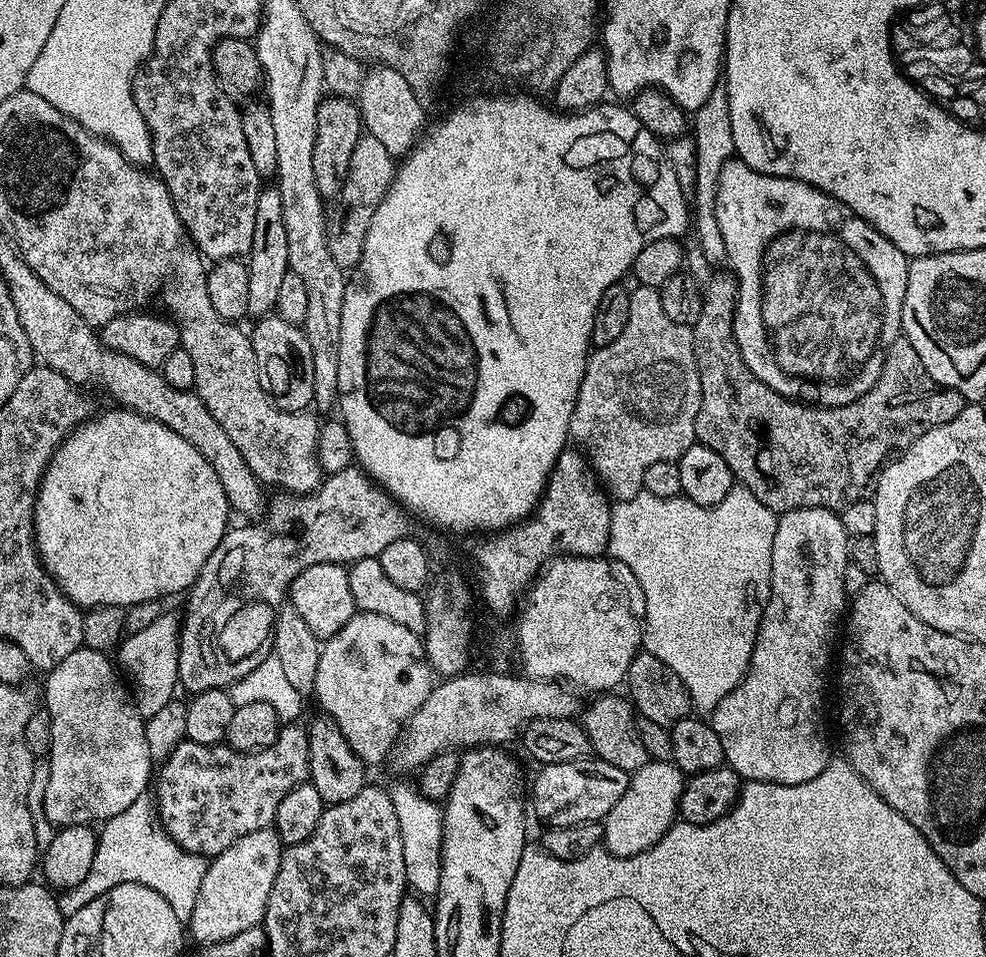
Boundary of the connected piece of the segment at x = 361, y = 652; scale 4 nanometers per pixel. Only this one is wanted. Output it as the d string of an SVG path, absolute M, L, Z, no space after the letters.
M357 611L338 634L323 641L312 692L320 703L319 711L342 730L352 753L365 766L372 766L391 757L404 725L426 702L433 683L421 633L406 630L382 614Z

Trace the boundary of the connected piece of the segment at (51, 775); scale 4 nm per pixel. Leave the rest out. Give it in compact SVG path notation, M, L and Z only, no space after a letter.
M82 646L78 650L74 650L74 654L68 655L63 662L58 662L58 666L50 669L47 673L48 681L42 684L42 704L50 714L50 734L52 735L52 745L46 757L46 763L48 763L48 781L44 784L44 816L52 823L52 826L65 828L71 824L91 825L93 822L96 822L92 820L103 822L114 818L114 814L120 814L136 798L145 795L147 791L146 786L148 784L149 787L151 783L154 772L154 761L146 741L145 719L132 702L129 691L123 679L119 676L117 665L113 661L111 664L108 659L109 657L105 653L98 650L90 650Z

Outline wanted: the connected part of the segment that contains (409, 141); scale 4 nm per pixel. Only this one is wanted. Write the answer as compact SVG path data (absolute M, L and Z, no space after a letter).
M372 66L364 73L362 90L358 97L360 122L363 131L367 135L378 138L378 142L382 142L382 146L386 146L386 150L390 150L390 154L394 158L407 156L425 131L426 119L424 120L424 108L420 105L420 100L416 96L419 96L417 89L412 88L410 82L406 82L406 78L402 78L402 74L398 74L398 70L383 66Z

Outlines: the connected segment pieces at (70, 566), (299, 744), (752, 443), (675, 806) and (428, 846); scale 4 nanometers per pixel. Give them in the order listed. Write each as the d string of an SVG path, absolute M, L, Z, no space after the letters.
M112 406L112 409L110 409L105 416L96 414L85 420L83 424L79 424L79 426L60 443L60 447L57 448L55 454L52 455L52 461L50 461L47 468L45 468L44 476L40 480L40 488L36 491L36 515L34 517L36 552L40 556L40 562L44 565L44 569L52 575L52 579L56 581L61 592L63 592L69 600L73 600L81 610L97 608L98 606L118 606L119 608L127 610L130 605L137 604L138 602L160 600L161 598L165 598L164 596L174 595L175 592L180 592L180 594L187 593L188 589L192 587L192 584L198 578L202 566L206 566L206 558L210 558L210 554L214 554L214 546L218 546L218 542L222 542L224 533L228 531L230 527L228 516L230 517L230 509L228 499L226 498L226 490L222 490L222 482L218 482L218 474L214 474L214 466L208 460L204 460L202 454L198 454L198 450L194 450L194 446L190 446L190 442L186 442L186 438L182 438L182 434L174 434L174 430L162 426L162 422L154 422L142 414L131 412L129 408Z
M296 722L281 727L278 738L270 746L257 752L239 752L228 747L227 743L199 744L190 739L183 739L164 760L159 761L158 771L154 776L154 799L156 814L160 824L170 834L182 850L190 854L198 854L211 858L222 854L222 850L230 850L238 838L246 838L246 834L254 834L254 830L262 830L275 825L278 806L294 786L305 783L309 779L310 742L308 729Z
M716 270L713 272L716 273L709 278L708 284L706 280L702 288L704 293L702 314L698 314L698 322L691 325L694 355L696 355L696 365L698 366L698 374L702 382L702 402L698 406L696 439L699 443L710 446L710 450L722 454L722 458L726 461L726 466L730 466L733 477L739 483L741 480L744 483L743 487L746 491L758 502L766 505L774 514L793 512L799 508L830 508L839 510L846 507L850 502L858 502L865 499L873 491L876 478L884 471L885 464L889 463L897 454L905 452L915 440L922 438L922 434L926 434L926 430L934 430L934 426L942 426L942 422L950 422L950 418L958 418L958 414L964 408L966 403L964 396L958 394L958 390L942 388L939 384L936 384L934 378L930 378L930 374L926 374L926 366L922 366L922 358L918 358L918 350L914 350L914 346L910 346L910 342L903 338L895 340L888 347L884 357L882 374L878 378L876 385L866 394L862 394L862 398L858 398L849 404L834 406L833 408L822 408L814 404L802 404L799 400L791 400L774 390L770 390L770 386L766 386L766 382L754 378L752 371L748 369L732 333L732 319L734 318L734 310L736 309L736 295L738 294L736 278L728 270Z
M649 759L642 770L631 773L626 792L602 821L602 844L611 856L633 856L650 850L677 823L685 773L666 760Z
M415 783L391 785L390 791L394 814L398 814L398 826L402 834L408 888L424 898L435 897L440 888L440 831L444 825L441 805L425 798Z

